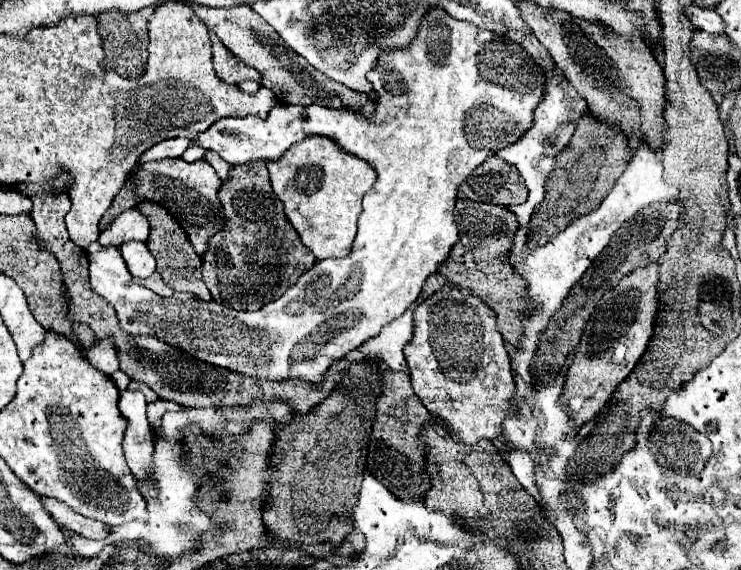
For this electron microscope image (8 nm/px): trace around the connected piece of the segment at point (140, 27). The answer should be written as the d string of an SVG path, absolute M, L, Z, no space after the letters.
M142 8L142 10L136 10L132 14L120 14L116 10L112 12L106 12L106 14L100 14L96 16L96 24L98 24L98 34L102 38L102 44L104 44L104 64L112 68L112 58L114 58L114 70L126 70L128 76L136 78L140 74L144 74L144 68L146 68L146 58L148 58L148 32L146 32L146 24L148 24L148 18L152 16L154 8Z

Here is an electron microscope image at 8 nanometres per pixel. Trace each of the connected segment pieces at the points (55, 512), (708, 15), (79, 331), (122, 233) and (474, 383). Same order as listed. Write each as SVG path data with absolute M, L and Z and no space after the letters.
M42 498L42 504L44 504L44 508L48 508L48 512L52 514L52 518L54 518L60 526L64 526L64 528L68 528L68 530L72 530L72 532L76 532L76 534L82 534L82 536L92 538L92 540L102 540L102 538L106 538L106 536L110 534L110 528L108 528L104 522L90 520L90 518L86 518L86 516L80 516L78 512L70 510L70 508L68 508L66 504L62 504L62 502Z
M688 6L688 16L692 24L698 30L710 32L710 34L722 34L724 32L724 20L710 8L698 8L698 6Z
M75 324L73 326L73 332L83 346L90 347L94 345L94 332L86 324Z
M130 208L126 212L122 212L104 232L100 232L100 246L122 246L128 240L136 240L136 242L146 242L150 234L150 226L148 220L144 216L140 216L140 212L136 208Z
M444 284L442 288L438 288L416 308L414 334L404 348L404 355L416 396L422 400L430 414L438 416L446 424L452 440L462 444L476 444L478 440L502 440L504 418L516 414L516 406L512 406L516 386L510 356L496 326L496 312L492 312L492 308L484 304L484 300L454 284Z

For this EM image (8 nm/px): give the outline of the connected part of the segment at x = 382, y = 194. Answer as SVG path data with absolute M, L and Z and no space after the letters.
M428 8L414 40L402 50L384 50L372 70L376 72L374 92L378 94L374 98L376 108L370 118L344 108L332 110L316 104L276 104L266 120L256 116L218 120L182 154L186 162L196 162L204 158L204 148L210 148L232 166L246 164L256 158L278 160L286 148L290 148L294 142L300 142L300 138L324 134L336 140L340 148L370 162L378 172L374 188L364 196L364 210L358 220L358 234L352 254L346 258L328 258L316 262L316 266L302 274L280 300L274 300L252 314L240 312L240 320L244 320L252 332L260 332L260 344L248 352L248 376L252 378L302 380L322 386L326 370L334 362L360 348L366 340L378 336L386 324L402 316L406 308L420 296L426 278L438 272L440 264L448 258L448 252L458 240L458 228L454 224L458 186L488 156L496 154L500 148L516 142L520 136L524 136L524 132L528 132L532 126L532 112L540 104L546 88L544 70L536 66L520 44L504 36L496 36L494 32L472 22L456 20L442 8Z

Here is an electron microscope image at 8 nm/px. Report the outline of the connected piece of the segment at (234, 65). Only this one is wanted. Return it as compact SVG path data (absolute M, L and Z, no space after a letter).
M210 34L212 38L212 48L214 48L214 70L216 70L216 76L228 84L240 84L244 80L256 80L256 82L262 82L260 74L242 64L222 42L220 38L214 34Z

